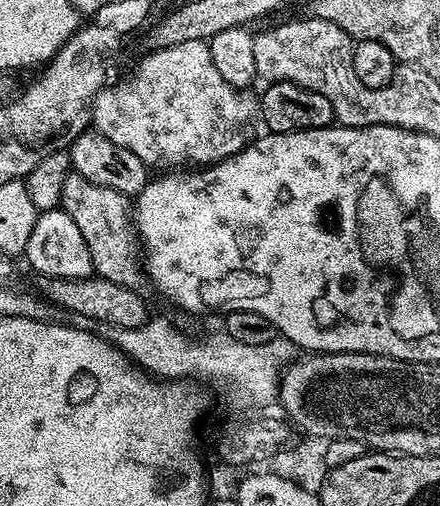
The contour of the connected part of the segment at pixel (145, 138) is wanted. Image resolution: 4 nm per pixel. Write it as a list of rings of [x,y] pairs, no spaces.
[[[184,41],[184,45],[172,45],[171,47],[159,47],[149,52],[138,63],[138,68],[131,73],[127,79],[122,79],[119,83],[111,82],[98,92],[98,96],[94,98],[94,113],[92,116],[93,126],[101,135],[108,137],[108,141],[112,141],[116,145],[120,145],[120,149],[128,149],[128,153],[136,153],[136,157],[140,157],[140,161],[146,163],[147,168],[157,170],[162,173],[169,172],[171,169],[182,169],[187,165],[209,165],[218,163],[221,159],[227,159],[230,155],[235,155],[237,151],[242,150],[248,142],[246,134],[250,131],[250,126],[256,123],[256,116],[259,114],[260,107],[250,93],[243,93],[239,88],[228,85],[228,81],[224,81],[224,77],[220,77],[220,73],[216,69],[216,64],[212,62],[212,53],[210,45],[207,41]]]

